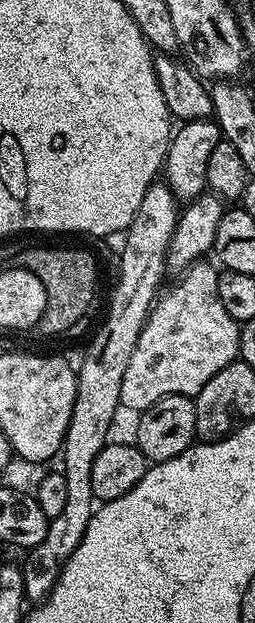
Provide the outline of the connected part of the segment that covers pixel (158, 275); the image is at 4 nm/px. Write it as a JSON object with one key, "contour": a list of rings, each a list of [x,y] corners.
{"contour":[[[156,179],[147,186],[145,199],[137,203],[137,211],[126,222],[123,237],[123,250],[119,253],[119,278],[107,305],[107,318],[95,333],[95,338],[83,353],[83,362],[77,365],[75,382],[75,402],[69,427],[65,431],[61,458],[61,471],[65,475],[65,508],[61,515],[50,518],[45,531],[45,539],[37,547],[26,550],[23,571],[23,595],[28,602],[42,603],[53,591],[69,555],[77,549],[77,543],[89,527],[89,519],[96,511],[97,502],[93,495],[93,459],[109,443],[111,424],[115,412],[120,412],[119,396],[121,379],[125,379],[125,367],[129,367],[129,355],[137,347],[137,339],[143,330],[151,306],[155,304],[164,284],[167,248],[173,239],[173,231],[179,222],[181,202],[162,180]]]}

